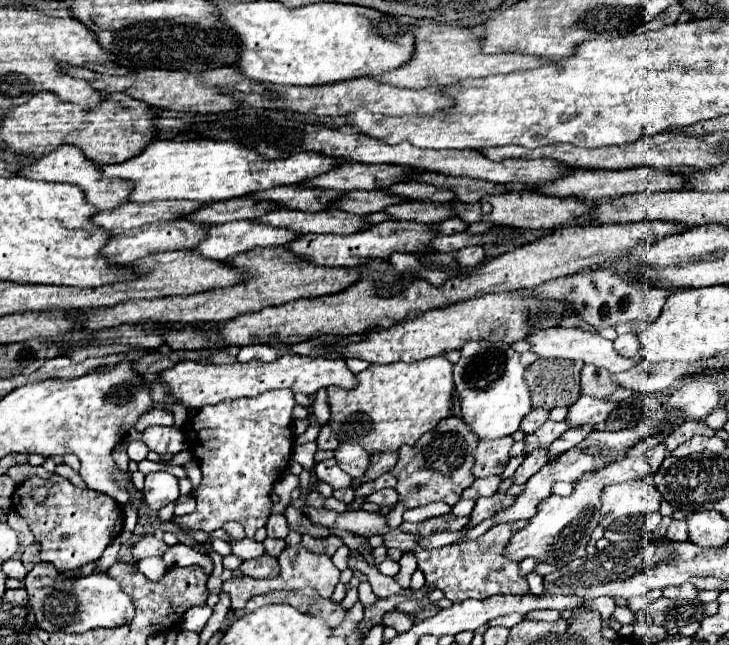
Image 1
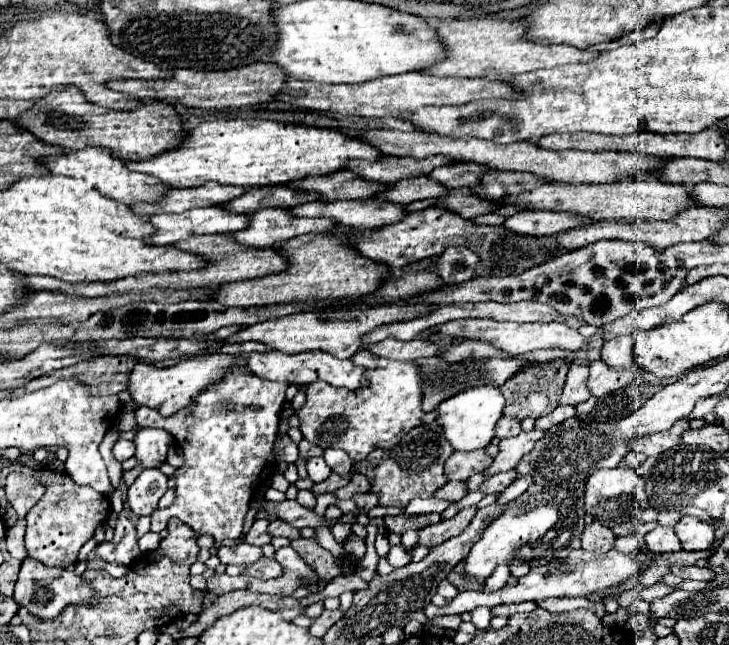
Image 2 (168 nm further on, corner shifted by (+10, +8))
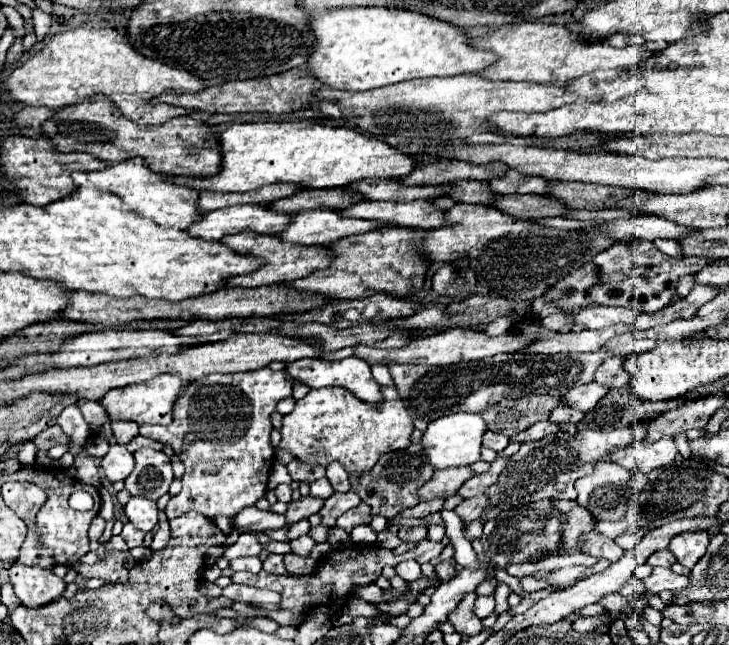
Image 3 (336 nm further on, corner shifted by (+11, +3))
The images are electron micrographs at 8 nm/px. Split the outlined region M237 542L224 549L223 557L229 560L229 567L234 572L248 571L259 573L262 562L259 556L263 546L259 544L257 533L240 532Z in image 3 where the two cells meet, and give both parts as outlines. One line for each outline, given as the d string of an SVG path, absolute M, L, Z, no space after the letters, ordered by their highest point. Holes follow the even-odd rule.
M240 532L238 538L234 545L224 549L225 553L223 557L225 557L225 559L231 561L239 557L259 556L263 546L259 544L257 533Z
M246 556L239 557L229 561L229 567L234 572L236 571L248 571L251 573L259 573L262 571L262 562L258 556Z

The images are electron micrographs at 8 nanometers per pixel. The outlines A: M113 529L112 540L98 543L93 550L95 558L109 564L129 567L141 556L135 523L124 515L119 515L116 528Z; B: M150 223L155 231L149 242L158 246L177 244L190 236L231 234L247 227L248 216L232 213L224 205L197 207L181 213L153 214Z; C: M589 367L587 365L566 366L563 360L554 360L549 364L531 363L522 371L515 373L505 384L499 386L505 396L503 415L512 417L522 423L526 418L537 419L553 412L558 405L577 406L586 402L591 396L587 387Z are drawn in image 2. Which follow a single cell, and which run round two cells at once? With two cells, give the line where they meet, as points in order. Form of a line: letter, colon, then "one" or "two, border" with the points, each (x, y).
A: one
B: one
C: two, border (569, 367), (558, 398), (559, 404)

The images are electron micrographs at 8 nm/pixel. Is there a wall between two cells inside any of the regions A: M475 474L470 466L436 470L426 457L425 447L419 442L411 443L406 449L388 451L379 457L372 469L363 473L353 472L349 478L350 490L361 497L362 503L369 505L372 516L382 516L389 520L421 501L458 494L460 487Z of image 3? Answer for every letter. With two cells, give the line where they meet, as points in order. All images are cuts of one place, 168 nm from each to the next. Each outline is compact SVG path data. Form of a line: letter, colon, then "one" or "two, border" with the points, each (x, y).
A: two, border (435, 469), (432, 477), (419, 489), (418, 493), (421, 500)

